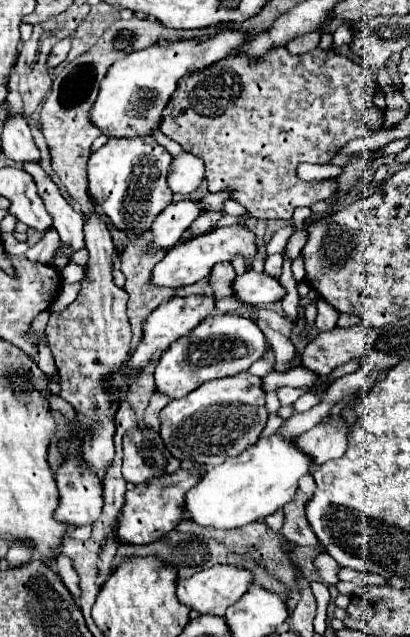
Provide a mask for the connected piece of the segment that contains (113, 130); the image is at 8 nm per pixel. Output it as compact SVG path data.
M222 30L214 38L204 42L200 40L182 40L170 46L150 46L146 50L138 50L110 66L106 78L102 80L100 94L90 110L90 122L100 128L100 132L108 138L140 138L152 136L154 130L160 128L162 112L176 90L176 84L182 76L202 70L230 54L234 54L246 36L238 30Z

